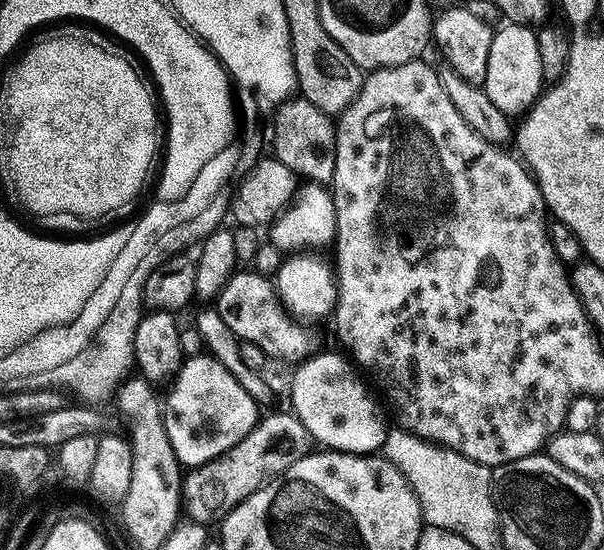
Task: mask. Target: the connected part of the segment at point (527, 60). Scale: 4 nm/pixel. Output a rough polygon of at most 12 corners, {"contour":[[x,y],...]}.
{"contour":[[505,23],[491,39],[483,88],[521,115],[543,92],[537,34]]}

